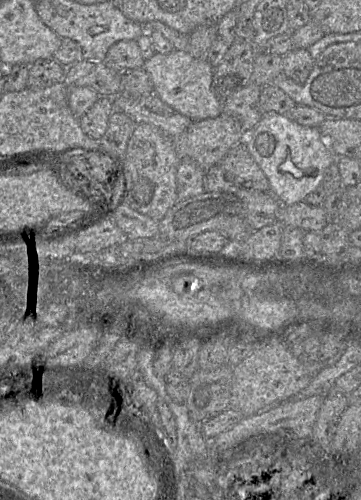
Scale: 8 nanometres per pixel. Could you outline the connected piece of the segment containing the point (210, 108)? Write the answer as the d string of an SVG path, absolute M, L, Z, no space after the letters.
M188 51L155 53L143 68L150 75L154 94L176 112L192 121L217 118L222 114L222 101L212 90L213 67L208 61L195 59Z

